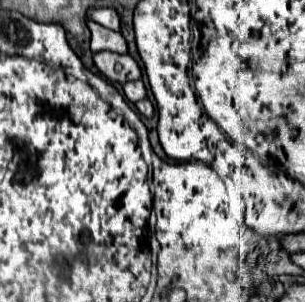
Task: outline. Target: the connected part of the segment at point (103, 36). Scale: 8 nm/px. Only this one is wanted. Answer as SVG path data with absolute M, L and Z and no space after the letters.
M87 22L89 30L91 30L91 52L103 52L103 50L113 50L117 54L127 54L127 42L121 36L121 32L115 30L107 30L101 24L95 22Z

